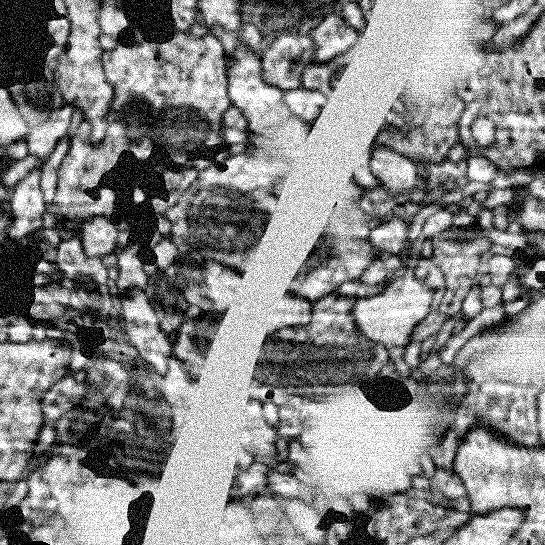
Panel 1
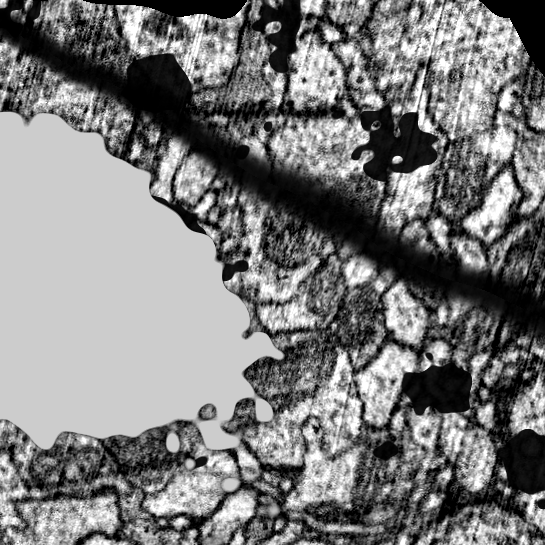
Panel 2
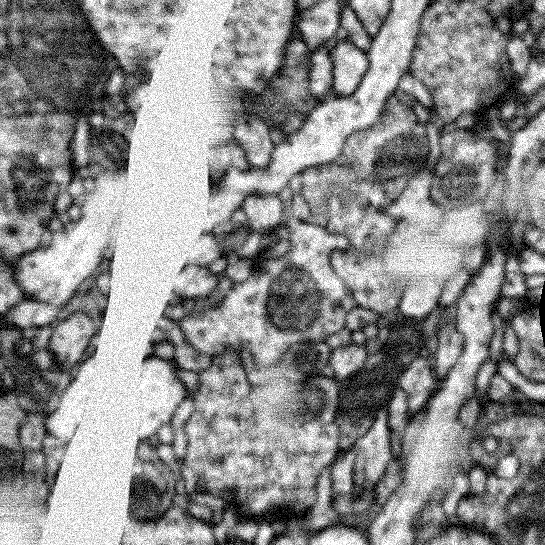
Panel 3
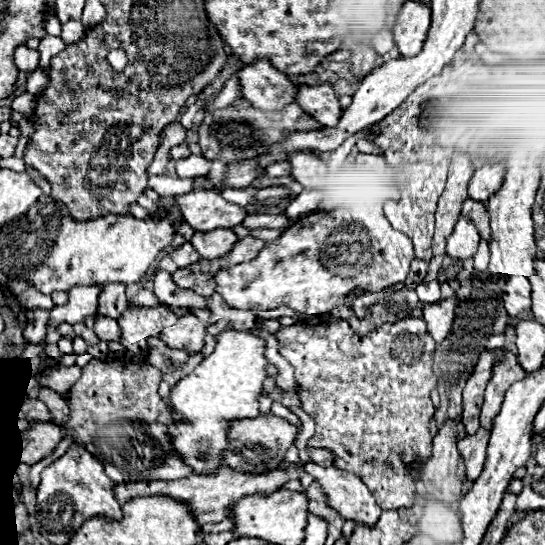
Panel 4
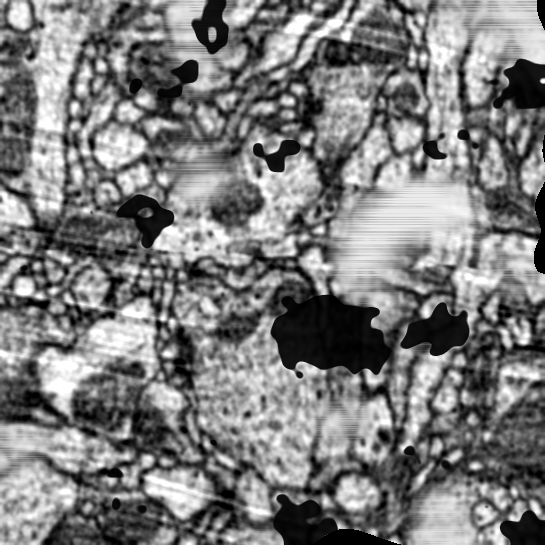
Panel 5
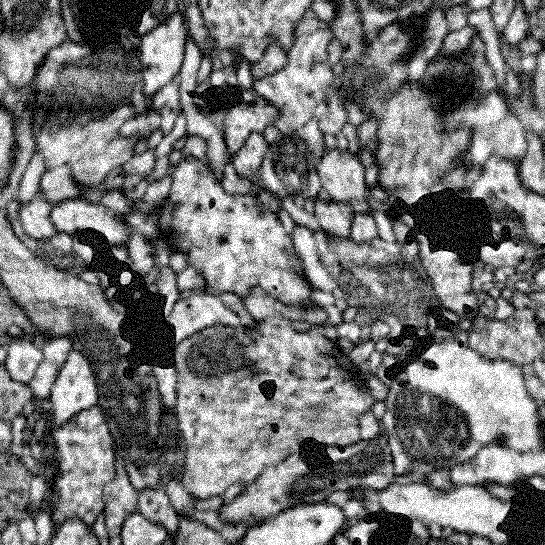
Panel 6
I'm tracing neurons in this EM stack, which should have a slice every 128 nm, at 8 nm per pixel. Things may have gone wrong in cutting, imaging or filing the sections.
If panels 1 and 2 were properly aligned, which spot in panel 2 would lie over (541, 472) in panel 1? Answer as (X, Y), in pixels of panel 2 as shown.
(35, 506)

